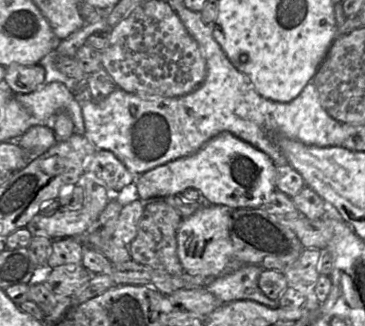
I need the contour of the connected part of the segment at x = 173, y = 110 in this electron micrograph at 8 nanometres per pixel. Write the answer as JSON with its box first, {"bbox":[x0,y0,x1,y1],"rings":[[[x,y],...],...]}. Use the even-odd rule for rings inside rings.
{"bbox":[79,38,344,176],"rings":[[[214,38],[210,40],[207,49],[199,49],[206,62],[206,76],[196,89],[183,96],[163,98],[137,95],[116,88],[100,101],[90,100],[79,103],[85,125],[84,136],[97,149],[111,151],[135,176],[195,153],[212,137],[222,132],[229,132],[261,150],[275,166],[288,164],[278,145],[281,137],[309,146],[342,146],[344,142],[343,124],[332,118],[322,107],[319,93],[312,81],[307,83],[299,95],[289,102],[271,101],[260,96],[249,78],[234,68]]]}

